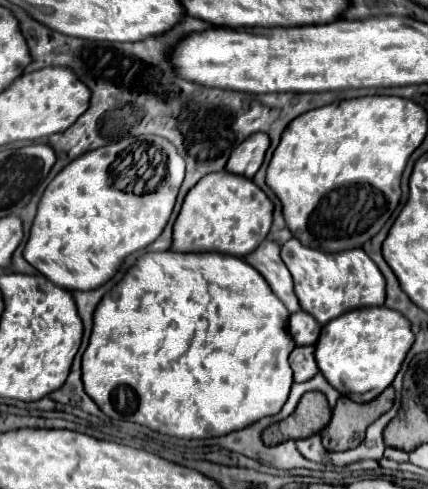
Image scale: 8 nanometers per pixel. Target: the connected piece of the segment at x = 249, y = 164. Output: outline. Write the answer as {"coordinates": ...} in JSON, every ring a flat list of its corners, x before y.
{"coordinates":[[254,133,246,141,242,141,230,155,226,171,244,175,244,177,254,177,256,171,260,169,266,149,270,147,270,137,266,133]]}

